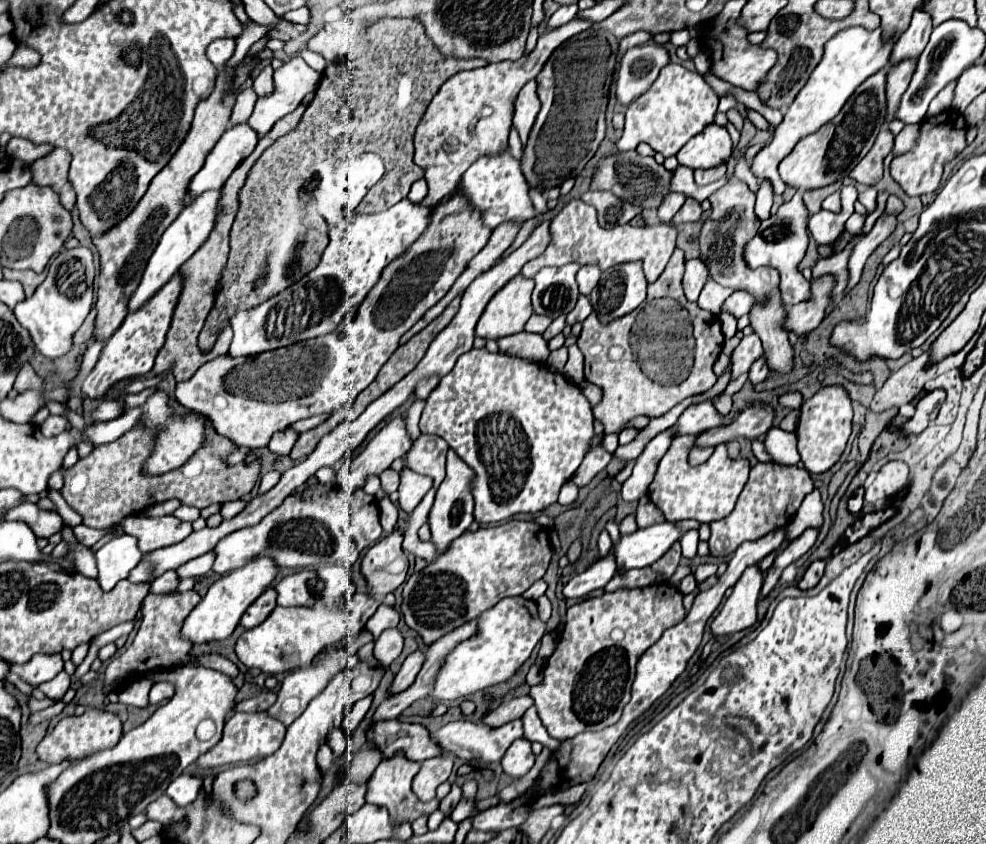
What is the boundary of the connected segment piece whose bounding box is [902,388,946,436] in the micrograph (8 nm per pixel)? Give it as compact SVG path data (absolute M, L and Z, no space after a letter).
M936 388L936 390L928 392L928 394L918 402L916 414L902 426L902 432L904 432L906 436L910 436L910 434L916 436L916 434L920 434L920 432L938 416L938 410L940 410L944 398L946 398L946 392L944 392L942 388Z

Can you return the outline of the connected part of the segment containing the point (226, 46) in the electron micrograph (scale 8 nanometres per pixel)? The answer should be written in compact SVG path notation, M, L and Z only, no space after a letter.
M218 38L218 40L212 40L208 44L206 56L216 68L222 68L230 60L230 56L234 54L234 48L236 48L234 38Z

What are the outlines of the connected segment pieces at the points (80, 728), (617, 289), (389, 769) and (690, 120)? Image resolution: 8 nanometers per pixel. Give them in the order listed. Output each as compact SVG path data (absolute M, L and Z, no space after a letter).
M88 708L84 714L80 716L66 716L62 718L54 730L46 732L46 736L40 740L40 744L36 746L36 754L42 762L46 764L58 764L62 760L80 760L86 758L88 754L96 754L104 748L110 748L118 742L118 738L122 738L122 722L116 714L108 712L108 710L96 710L96 708Z
M640 260L618 264L602 272L598 286L590 292L590 302L600 312L602 322L610 322L646 300L646 284Z
M402 752L390 756L390 758L384 758L380 762L380 766L374 770L372 778L368 780L368 790L366 790L366 802L368 804L376 804L376 806L386 806L390 810L390 816L394 820L416 820L420 814L432 814L436 808L438 808L438 802L432 800L428 804L422 804L416 794L412 792L410 784L412 784L412 778L418 774L418 768L420 764L418 762L412 762L408 760Z
M668 64L662 68L658 82L654 82L654 86L626 110L626 126L622 138L616 142L616 150L634 150L640 142L646 142L664 156L676 154L694 134L698 134L706 124L714 122L716 108L716 92L696 70L686 70L682 64Z

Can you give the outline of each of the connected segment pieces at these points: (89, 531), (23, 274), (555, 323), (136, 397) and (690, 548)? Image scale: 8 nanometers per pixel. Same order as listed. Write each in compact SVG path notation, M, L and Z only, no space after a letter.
M80 524L80 526L74 528L74 534L76 534L76 538L78 538L82 544L86 544L86 546L94 546L96 542L100 542L100 540L108 534L108 530L110 530L110 528L96 530L96 528L88 528L86 524Z
M4 270L4 278L8 280L18 280L24 286L26 296L30 296L34 292L34 288L46 278L46 272L34 272L34 270Z
M558 316L558 318L554 318L552 320L552 324L546 328L546 332L542 334L546 340L550 340L550 338L554 338L558 332L562 332L562 328L566 326L566 316Z
M156 387L148 388L137 394L127 394L120 396L122 400L123 412L128 411L132 408L142 406L147 399L157 391Z
M688 530L680 538L680 544L682 544L682 556L694 558L696 556L696 548L698 548L698 532L696 530Z

